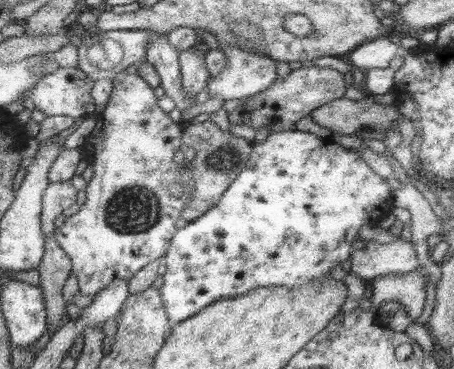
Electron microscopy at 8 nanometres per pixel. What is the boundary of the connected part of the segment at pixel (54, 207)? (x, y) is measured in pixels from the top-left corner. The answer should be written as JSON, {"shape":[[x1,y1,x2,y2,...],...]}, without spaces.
{"shape":[[71,180,49,183,43,194,41,210,41,227,45,232,45,238,52,235,55,230,52,225,54,218,76,203,77,192,78,190,72,185]]}

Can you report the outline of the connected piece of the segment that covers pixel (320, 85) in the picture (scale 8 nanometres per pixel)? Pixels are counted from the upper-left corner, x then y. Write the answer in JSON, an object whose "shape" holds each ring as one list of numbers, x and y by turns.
{"shape":[[318,66,301,67,291,70,285,78,278,78,264,91,248,97,238,108,228,113,228,122,246,124,256,131,268,126,270,133,281,130,292,130,297,120,310,115,332,100,344,98,348,83,344,81,344,73,332,68]]}

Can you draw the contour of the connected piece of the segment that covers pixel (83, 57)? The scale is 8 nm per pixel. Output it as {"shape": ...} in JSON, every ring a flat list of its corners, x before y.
{"shape":[[109,30,88,31,82,37,82,44,77,49,77,67,83,70,96,83,103,78,111,79,119,72,142,60,146,54,147,44,161,33,150,30]]}

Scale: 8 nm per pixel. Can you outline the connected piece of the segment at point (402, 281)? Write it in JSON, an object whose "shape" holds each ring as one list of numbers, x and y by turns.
{"shape":[[420,270,380,275,373,278,369,285,372,288,372,309,375,311,378,312,382,303,398,301,414,321,422,315,427,287]]}

